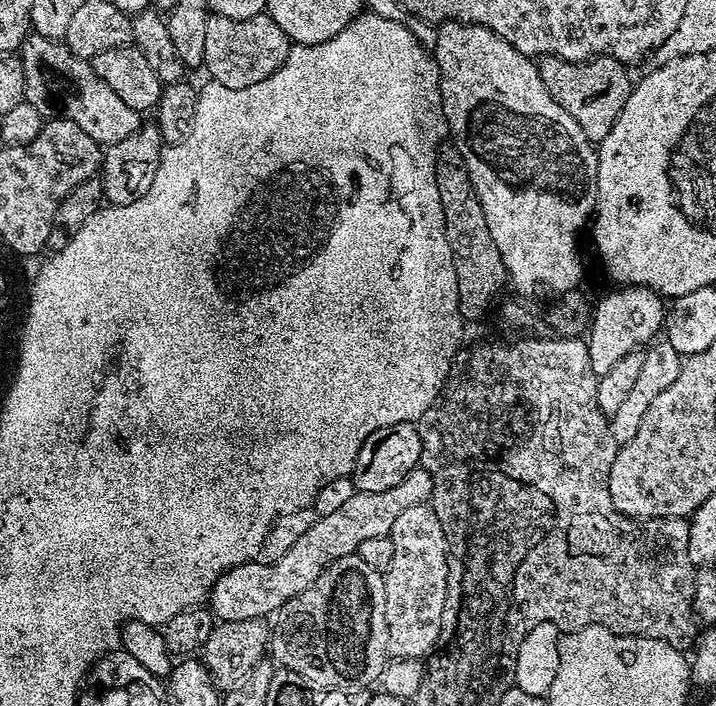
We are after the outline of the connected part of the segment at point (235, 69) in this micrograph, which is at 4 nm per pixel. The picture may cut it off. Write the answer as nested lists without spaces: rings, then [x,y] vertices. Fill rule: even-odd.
[[[215,14],[209,15],[206,22],[206,48],[204,50],[203,67],[213,81],[230,90],[242,90],[246,86],[254,86],[254,82],[262,82],[270,78],[286,62],[292,49],[292,41],[266,14],[235,20],[222,18]]]

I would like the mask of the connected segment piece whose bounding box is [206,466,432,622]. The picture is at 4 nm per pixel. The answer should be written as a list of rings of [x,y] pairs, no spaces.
[[[417,467],[398,486],[390,486],[390,490],[378,490],[377,492],[355,491],[352,498],[334,514],[317,516],[316,521],[286,550],[282,558],[273,564],[262,564],[259,559],[250,560],[246,564],[239,564],[223,572],[212,583],[212,587],[206,597],[207,607],[213,617],[220,622],[242,622],[243,620],[264,620],[271,617],[294,594],[302,594],[318,574],[326,570],[338,558],[351,556],[362,546],[366,538],[378,538],[391,533],[394,526],[394,518],[402,514],[410,506],[427,504],[432,499],[432,483],[430,474],[426,469]]]

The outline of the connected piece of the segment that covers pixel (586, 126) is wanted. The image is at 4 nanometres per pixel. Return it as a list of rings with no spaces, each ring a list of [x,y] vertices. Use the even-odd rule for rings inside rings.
[[[541,56],[538,60],[540,77],[550,90],[550,98],[582,126],[582,134],[593,142],[606,138],[626,106],[626,98],[632,90],[633,81],[628,80],[629,69],[613,56],[593,56],[586,60],[563,60],[557,56]]]

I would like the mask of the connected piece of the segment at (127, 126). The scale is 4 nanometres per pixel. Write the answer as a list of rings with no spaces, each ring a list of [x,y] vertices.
[[[29,34],[24,37],[18,55],[22,62],[24,99],[40,113],[59,114],[74,122],[74,126],[82,126],[82,130],[86,130],[86,134],[101,146],[122,142],[122,138],[128,138],[140,129],[141,113],[126,106],[126,102],[122,102],[122,98],[118,98],[118,94],[114,94],[98,74],[94,74],[91,63],[71,52],[67,44]]]

